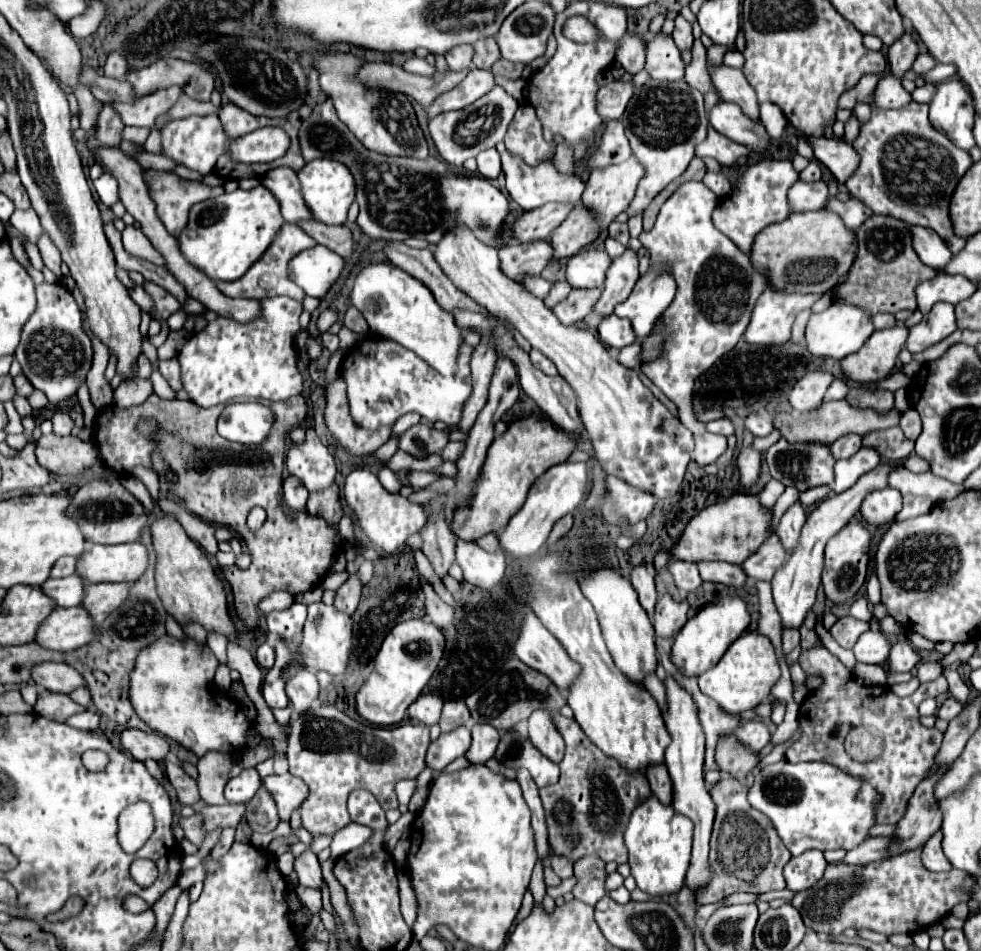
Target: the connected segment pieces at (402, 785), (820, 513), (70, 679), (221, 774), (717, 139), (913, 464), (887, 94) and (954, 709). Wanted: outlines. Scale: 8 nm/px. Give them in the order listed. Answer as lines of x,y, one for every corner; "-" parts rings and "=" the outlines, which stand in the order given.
402,780
396,783
395,791
400,804
408,804
416,789
415,780
=
878,465
870,473
862,475
856,481
854,487
846,489
840,495
828,497
826,501
822,501
808,515
806,529
802,529
802,541
798,543
798,549
794,549
794,553
790,555
790,559
786,561
786,565
782,565
776,571
774,579
772,579
774,603
776,603
776,609
778,609
780,617
782,617
782,629
800,629
802,627
808,611
816,603
816,591
820,587
820,575
822,575
822,567
824,567
824,549
826,549
826,543
858,513
860,503
864,501
864,497
868,493
872,493
874,489
884,489
888,485
886,473
890,473
890,465
=
56,661
36,663
30,671
30,677
38,687
48,689
52,693
70,693
74,687
84,685
84,679
78,675
78,671
74,671
66,663
=
208,751
204,757
200,757
197,762
197,781
200,797
206,803
226,803
224,787
234,763
234,757
222,751
=
708,129
708,137
698,145
696,155
698,157
712,157
722,167
730,167
740,157
748,155
748,147
740,145
740,143
736,143
736,141
724,137
724,135
720,135
716,129
=
910,455
908,459
904,459
904,467
910,469
910,471
914,471
914,473
928,471
928,463
922,457
918,457
918,455
=
884,75
876,85
876,105
880,109
900,109
912,103
910,93
900,85
896,77
=
952,697
950,699
946,699
944,703
942,703
942,707
938,709
938,719
944,719
944,721
952,721
960,711
962,711
964,707
962,705
958,705
958,701
954,701

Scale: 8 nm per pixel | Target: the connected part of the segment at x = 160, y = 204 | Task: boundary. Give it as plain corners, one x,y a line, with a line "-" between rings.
146,171
150,195
154,197
158,217
162,217
162,223
166,229
178,237
178,233
186,227
186,217
192,205
216,197
224,193
222,185
208,187
194,181
182,181
176,175
162,173
162,171

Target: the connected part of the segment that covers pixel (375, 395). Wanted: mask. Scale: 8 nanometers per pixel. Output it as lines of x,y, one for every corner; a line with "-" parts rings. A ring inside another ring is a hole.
362,337
354,347
350,347
342,359
340,375
346,381
346,399
350,405
350,417
362,429
392,427
406,413
420,413
428,421
458,423
462,401
472,393
472,375
470,375
470,357
474,347
462,343
458,351
458,369
452,377
442,377
438,371
430,369
404,347
398,347
396,341
384,337
-
420,361
420,363
416,363

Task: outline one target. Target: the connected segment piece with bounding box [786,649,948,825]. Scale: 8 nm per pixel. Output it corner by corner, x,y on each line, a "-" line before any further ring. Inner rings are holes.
810,649
810,653
802,653
799,656
798,663
802,665
807,676
810,673
818,673
824,677
824,683
822,687
818,687
816,691
812,691
804,703
800,705
800,737
788,747
788,753
786,753
786,759
790,763
800,763
800,761
808,761
808,759
818,759
818,761
826,761
838,769
842,769
844,773
852,775
852,777
860,777
862,781
870,783
880,795
882,799
874,803
874,815
876,815
876,823
878,825
896,825
904,811
906,811
906,803
908,799
912,797
916,785
922,781
922,777
926,775
928,767
932,765
934,761
934,755
942,743
942,733
938,729
926,729
918,723
918,705
920,701
924,701
926,697
938,697
940,693
948,691
948,681
944,675
940,675
938,679
930,681
930,683
922,683
914,695
910,697
896,697
890,687
858,687
854,683
854,677
848,673
848,669
834,657
830,655
826,649
-
852,727
868,727
868,729
876,729
884,741
884,753
874,759
874,761
866,761
866,763
860,763
860,761
854,761
846,749
844,749
844,737
848,735
848,731

